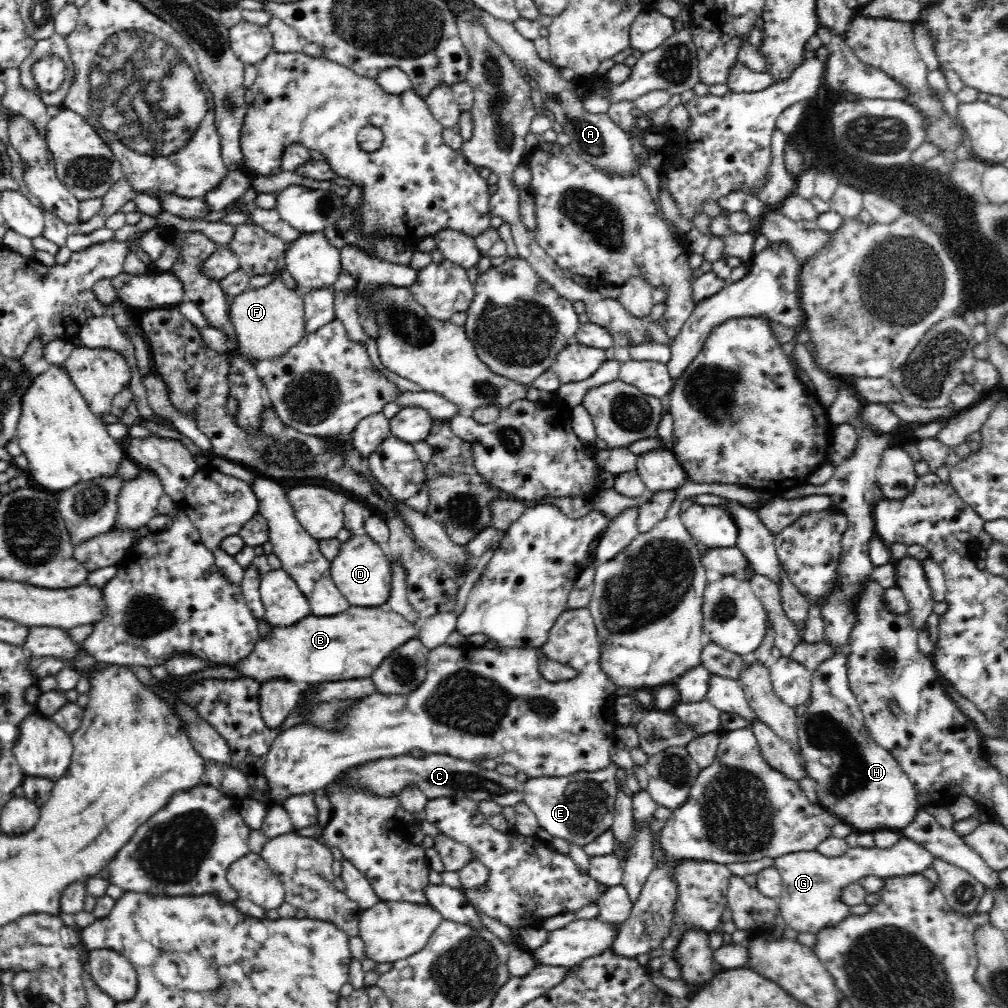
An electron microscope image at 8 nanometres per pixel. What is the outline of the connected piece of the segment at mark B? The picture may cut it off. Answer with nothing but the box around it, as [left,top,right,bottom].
[236,606,420,685]

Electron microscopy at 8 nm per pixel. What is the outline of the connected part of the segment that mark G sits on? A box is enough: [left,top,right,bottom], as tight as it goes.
[776,836,936,935]

